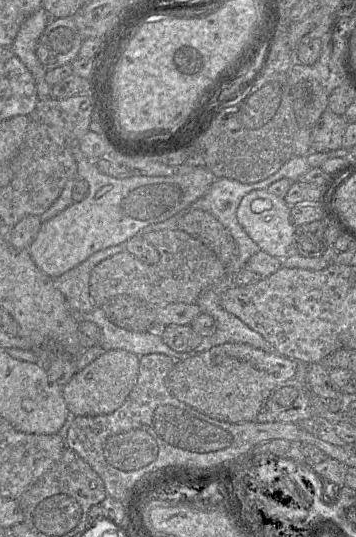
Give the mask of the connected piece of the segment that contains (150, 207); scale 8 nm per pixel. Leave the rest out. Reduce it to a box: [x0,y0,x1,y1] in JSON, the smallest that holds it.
[28,148,215,279]

